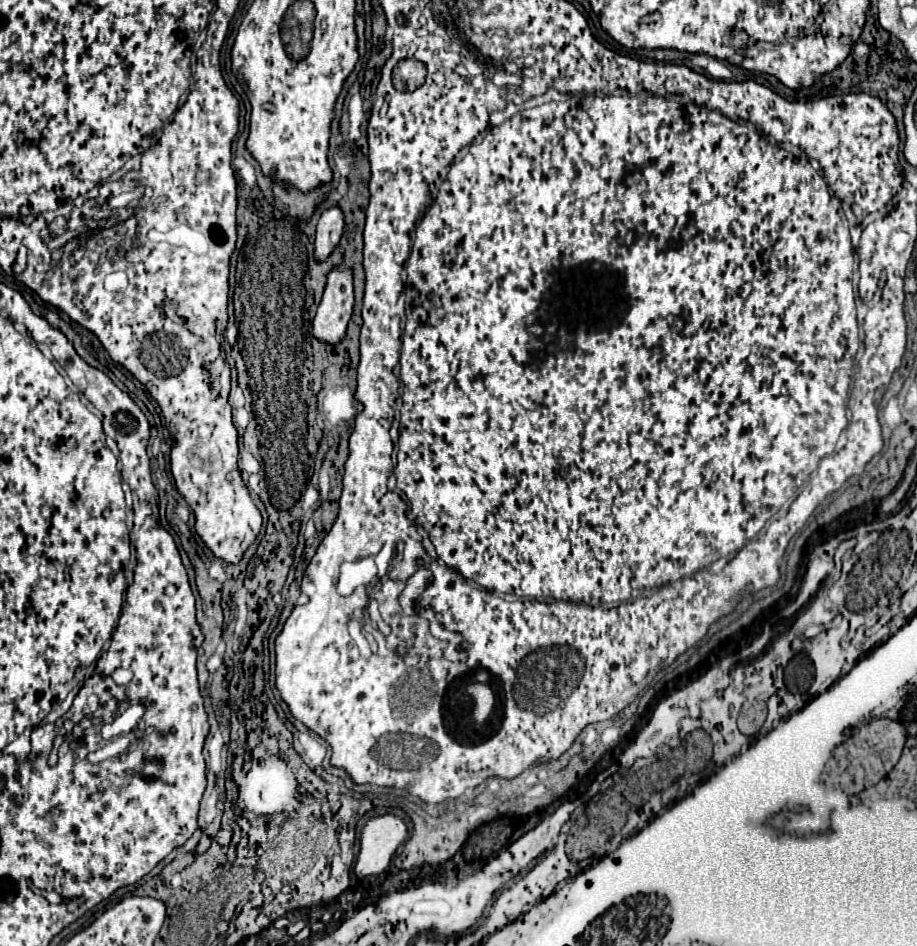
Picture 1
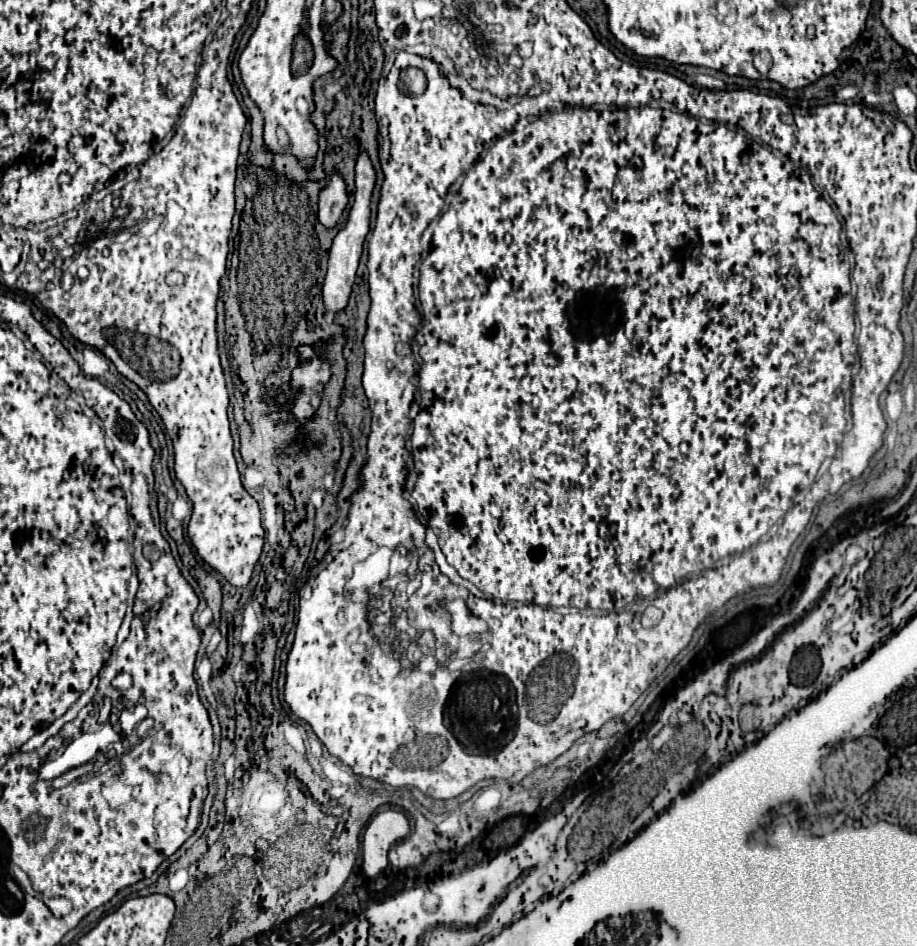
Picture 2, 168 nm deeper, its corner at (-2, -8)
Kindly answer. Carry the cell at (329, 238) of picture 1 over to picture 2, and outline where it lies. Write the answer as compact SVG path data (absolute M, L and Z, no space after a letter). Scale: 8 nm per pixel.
M339 176L331 178L331 184L319 194L319 222L325 228L335 228L339 224L341 214L347 208L347 192L345 184Z

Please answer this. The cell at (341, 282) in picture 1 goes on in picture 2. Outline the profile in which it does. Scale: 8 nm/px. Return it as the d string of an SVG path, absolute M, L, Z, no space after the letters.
M361 154L357 158L355 170L357 170L355 204L349 212L349 222L335 236L331 252L329 252L329 270L327 270L325 282L323 282L325 312L341 312L341 310L347 308L349 296L351 296L351 286L353 286L353 280L355 280L357 264L359 264L359 256L361 256L361 250L363 250L363 242L365 242L365 236L369 232L369 200L371 200L371 192L373 192L373 186L375 186L375 170L373 170L373 166L371 166L371 162L365 154Z

